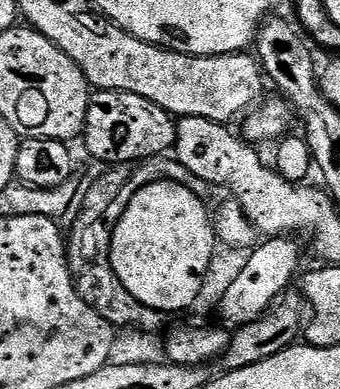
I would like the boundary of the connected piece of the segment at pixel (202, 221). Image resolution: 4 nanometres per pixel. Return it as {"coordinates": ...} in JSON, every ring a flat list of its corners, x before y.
{"coordinates":[[152,183,131,197,131,205,127,205,119,225,113,230,111,241,113,268,131,297,151,309,166,313,185,311,200,297,205,287,205,274,213,263,215,248,213,219,211,211,205,206,206,200,195,197,191,189,178,183]]}

